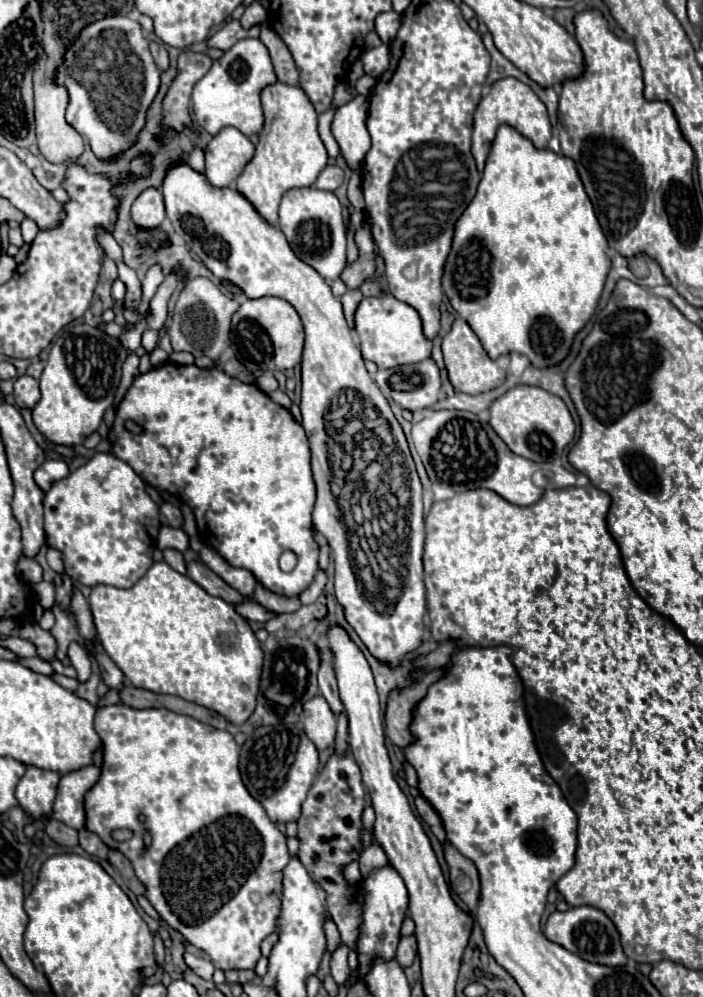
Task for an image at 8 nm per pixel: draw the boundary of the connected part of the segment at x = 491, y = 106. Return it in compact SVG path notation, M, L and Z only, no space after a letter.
M504 77L498 79L496 83L492 83L490 91L480 99L476 113L474 113L474 133L472 133L472 155L474 161L478 165L478 169L484 169L484 161L486 155L490 151L490 145L494 141L494 133L498 129L498 125L510 125L516 127L518 133L522 133L524 137L528 137L538 149L544 149L552 137L552 125L548 119L548 111L546 105L536 97L536 93L522 81L518 81L516 77Z

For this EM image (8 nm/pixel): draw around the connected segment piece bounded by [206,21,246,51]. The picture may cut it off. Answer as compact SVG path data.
M230 21L230 23L226 23L222 29L218 29L218 31L206 41L206 45L226 51L228 47L232 47L236 41L240 41L240 39L244 39L244 37L246 37L246 31L240 27L240 23L238 23L238 21Z

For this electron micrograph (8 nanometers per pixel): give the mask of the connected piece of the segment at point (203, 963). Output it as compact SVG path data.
M184 953L184 961L186 961L186 965L196 973L196 975L200 975L202 979L206 979L206 981L210 981L212 979L212 975L214 975L214 963L210 961L210 959L204 959L204 957L200 957L200 955L194 955L194 953Z

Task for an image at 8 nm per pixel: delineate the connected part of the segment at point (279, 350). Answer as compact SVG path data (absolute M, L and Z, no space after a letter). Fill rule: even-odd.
M278 297L246 299L232 317L230 345L236 359L252 371L286 371L302 361L304 329L296 309Z

